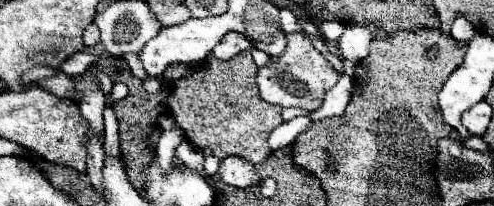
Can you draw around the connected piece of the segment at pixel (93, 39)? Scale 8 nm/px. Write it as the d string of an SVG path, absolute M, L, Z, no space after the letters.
M90 23L90 25L86 27L86 33L84 33L84 45L86 45L88 49L94 49L98 43L100 43L100 33L98 33L98 29L94 27L94 23Z

